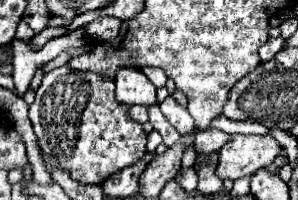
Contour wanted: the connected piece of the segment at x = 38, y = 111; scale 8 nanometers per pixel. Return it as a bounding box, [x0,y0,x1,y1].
[30,66,146,184]

